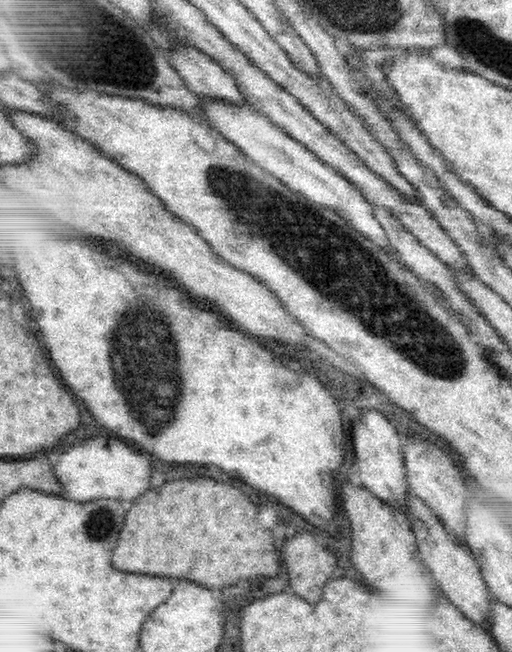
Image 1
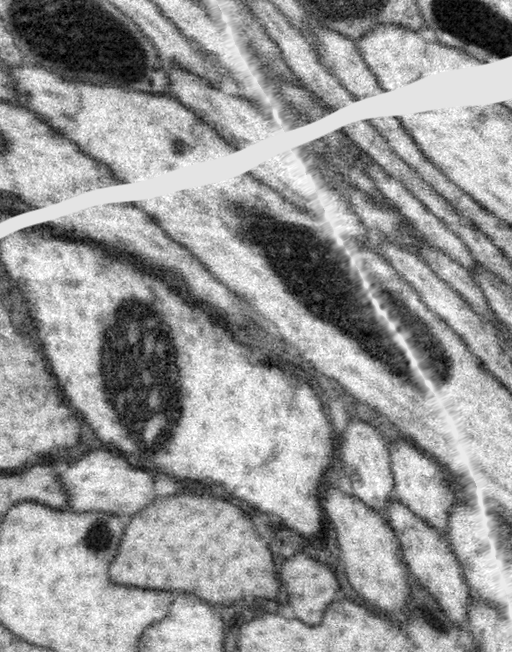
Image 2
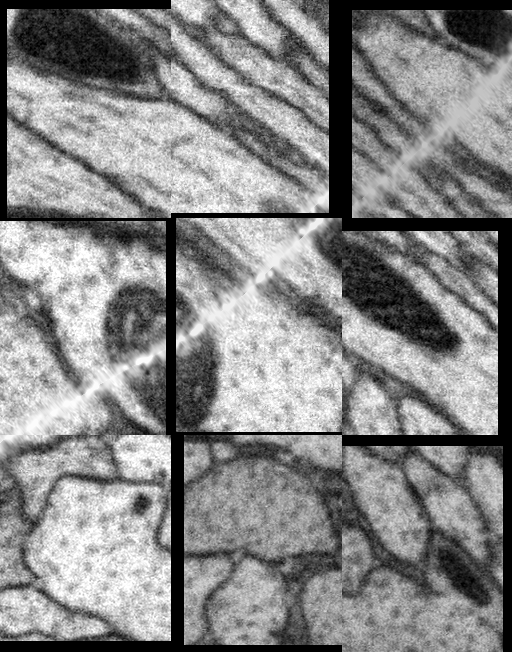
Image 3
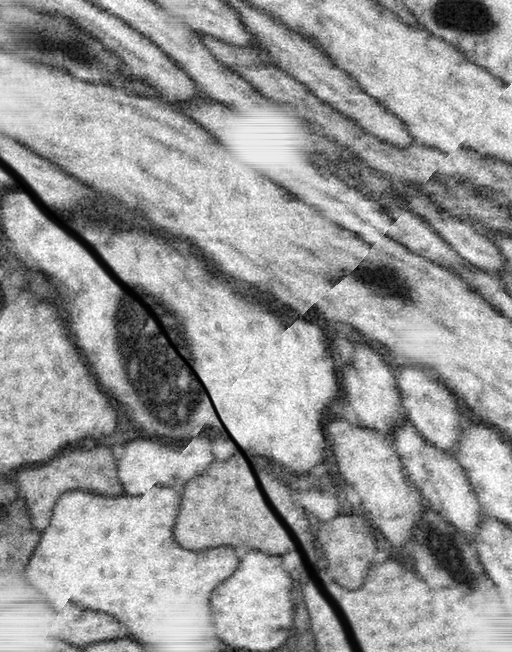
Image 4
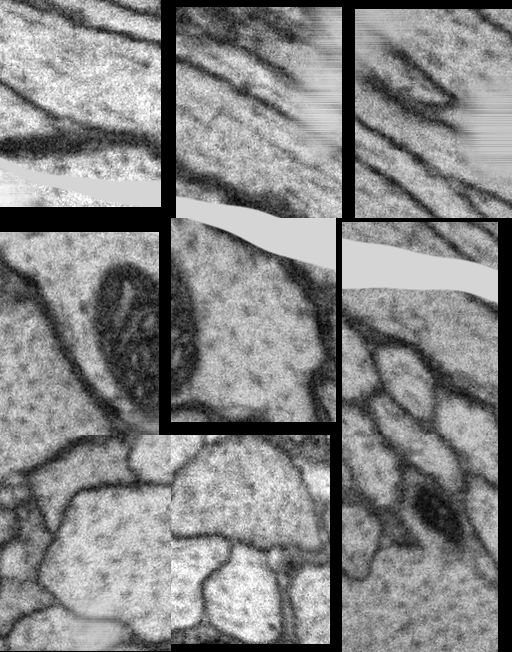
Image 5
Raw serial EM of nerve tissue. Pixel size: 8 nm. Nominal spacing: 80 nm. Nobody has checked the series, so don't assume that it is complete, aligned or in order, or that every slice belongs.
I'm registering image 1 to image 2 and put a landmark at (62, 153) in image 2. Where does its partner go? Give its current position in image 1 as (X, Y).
(66, 152)

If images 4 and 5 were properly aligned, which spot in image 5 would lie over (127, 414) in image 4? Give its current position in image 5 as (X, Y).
(119, 422)

